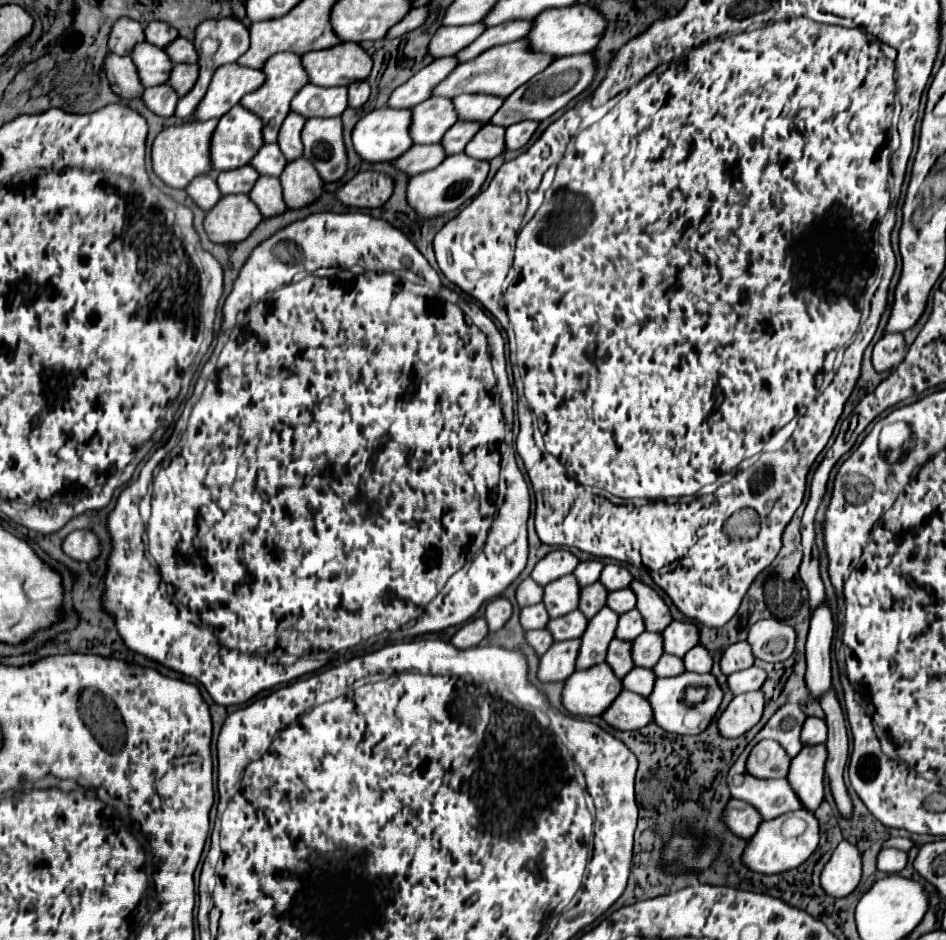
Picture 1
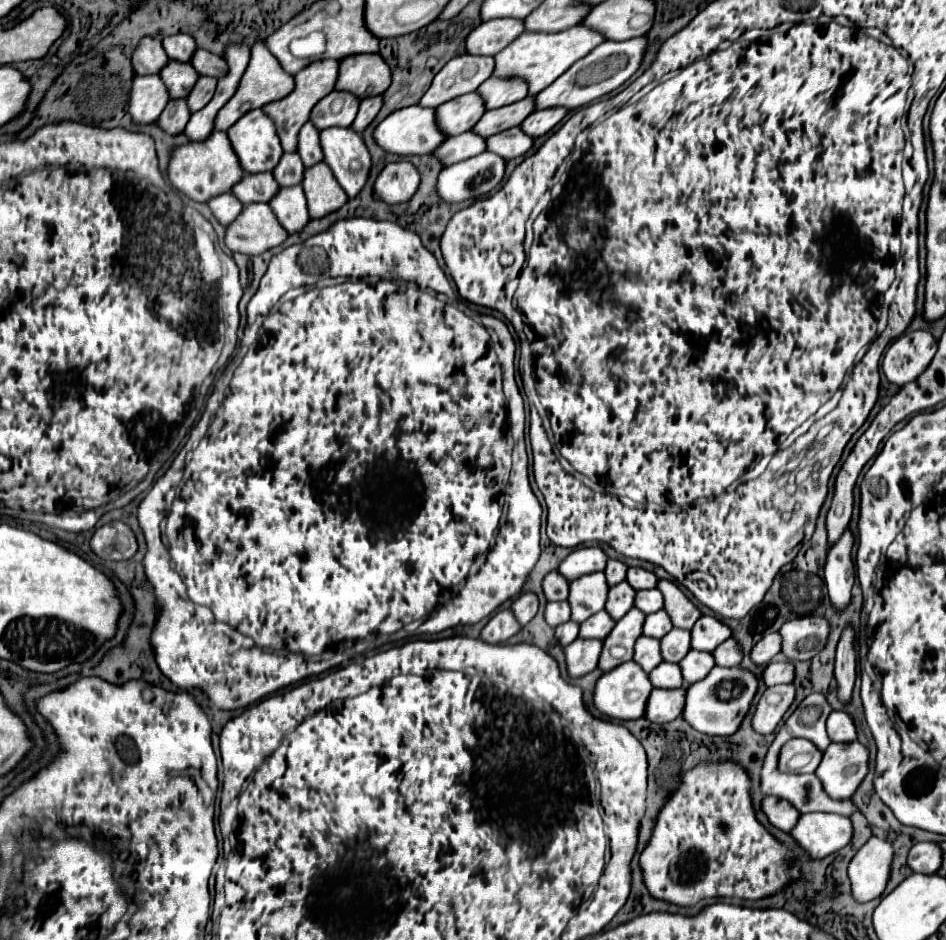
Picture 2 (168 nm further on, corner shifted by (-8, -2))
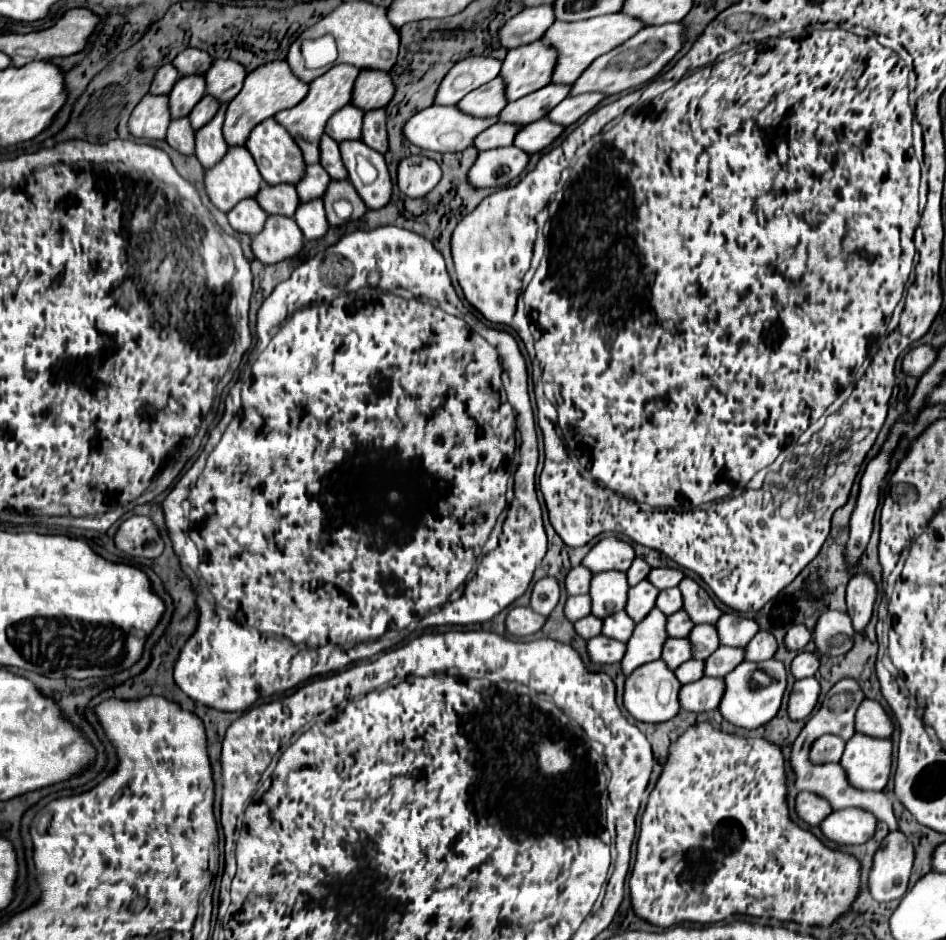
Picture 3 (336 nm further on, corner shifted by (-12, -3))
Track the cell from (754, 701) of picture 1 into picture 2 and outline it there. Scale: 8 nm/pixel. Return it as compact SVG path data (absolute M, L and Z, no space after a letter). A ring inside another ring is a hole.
M774 685L764 691L760 703L752 715L752 725L760 735L770 735L776 725L782 721L784 713L790 709L796 697L796 687L788 685Z

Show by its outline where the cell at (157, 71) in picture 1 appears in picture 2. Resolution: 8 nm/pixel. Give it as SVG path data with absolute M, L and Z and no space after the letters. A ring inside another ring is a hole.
M170 61L162 71L160 79L164 81L170 99L186 99L192 91L192 87L198 81L198 73L190 63L180 63L180 61Z

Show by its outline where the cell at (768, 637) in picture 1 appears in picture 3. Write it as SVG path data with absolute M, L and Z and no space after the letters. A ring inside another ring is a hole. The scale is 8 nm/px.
M824 612L812 630L812 642L816 646L816 652L822 656L846 654L852 648L852 640L854 630L846 612Z

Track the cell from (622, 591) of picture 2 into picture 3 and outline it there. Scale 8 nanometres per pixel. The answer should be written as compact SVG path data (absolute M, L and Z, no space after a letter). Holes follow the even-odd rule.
M648 580L638 582L636 586L632 586L628 590L628 602L626 602L626 608L624 608L626 614L634 622L640 622L654 608L656 596L658 596L658 590Z

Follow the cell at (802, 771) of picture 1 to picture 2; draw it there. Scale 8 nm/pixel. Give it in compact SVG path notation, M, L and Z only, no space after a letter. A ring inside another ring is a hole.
M858 741L832 743L824 751L824 761L818 765L816 775L830 797L850 799L868 775L868 761L870 749L866 745Z

